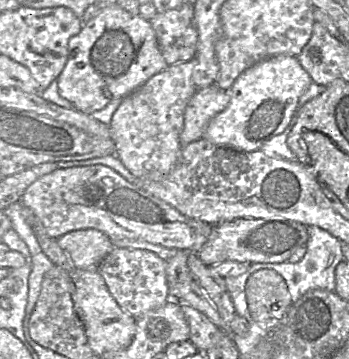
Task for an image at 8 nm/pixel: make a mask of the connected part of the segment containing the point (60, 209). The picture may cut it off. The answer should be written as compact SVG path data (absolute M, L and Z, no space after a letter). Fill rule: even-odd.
M101 165L58 168L31 183L20 199L41 221L46 233L59 238L71 231L97 229L110 240L134 239L163 247L197 252L213 226L181 214L162 199L132 184L112 168Z

